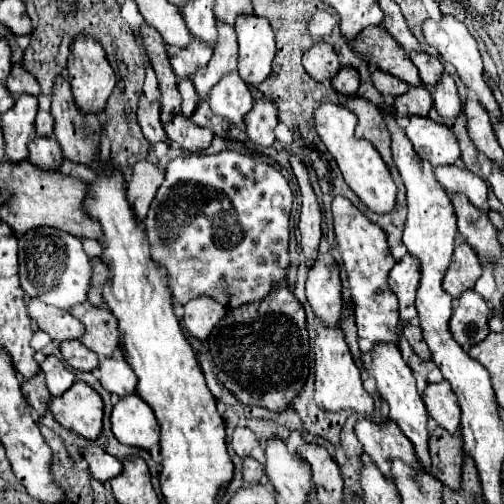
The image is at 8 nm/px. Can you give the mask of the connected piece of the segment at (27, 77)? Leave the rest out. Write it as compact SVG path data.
M15 63L7 81L5 81L5 87L17 97L17 95L23 95L23 93L29 93L29 95L39 95L41 93L41 87L37 83L37 79L21 65L21 63Z

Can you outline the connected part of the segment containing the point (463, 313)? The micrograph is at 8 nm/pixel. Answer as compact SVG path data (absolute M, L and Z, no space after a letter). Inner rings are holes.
M465 291L457 301L451 317L451 333L455 341L469 349L489 335L489 307L477 291Z

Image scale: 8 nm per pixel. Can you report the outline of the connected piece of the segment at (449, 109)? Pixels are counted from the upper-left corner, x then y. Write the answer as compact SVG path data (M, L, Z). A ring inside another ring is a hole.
M445 71L441 73L443 77L439 77L439 81L435 83L433 89L433 103L435 109L441 113L441 117L449 119L449 117L459 117L461 115L461 99L457 95L457 87L453 77Z

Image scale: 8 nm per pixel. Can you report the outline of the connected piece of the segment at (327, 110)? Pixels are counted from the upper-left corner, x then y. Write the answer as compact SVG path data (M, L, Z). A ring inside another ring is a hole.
M325 103L315 111L315 127L317 133L321 137L321 141L325 143L325 147L329 149L329 153L335 157L347 185L355 191L355 195L373 211L379 215L385 215L389 211L393 211L395 207L395 199L397 199L397 185L389 173L389 167L385 165L385 161L381 159L379 151L375 151L375 147L367 141L367 139L357 139L355 137L355 125L357 125L357 117L355 113L351 113L347 107L343 105L333 105L333 103Z

